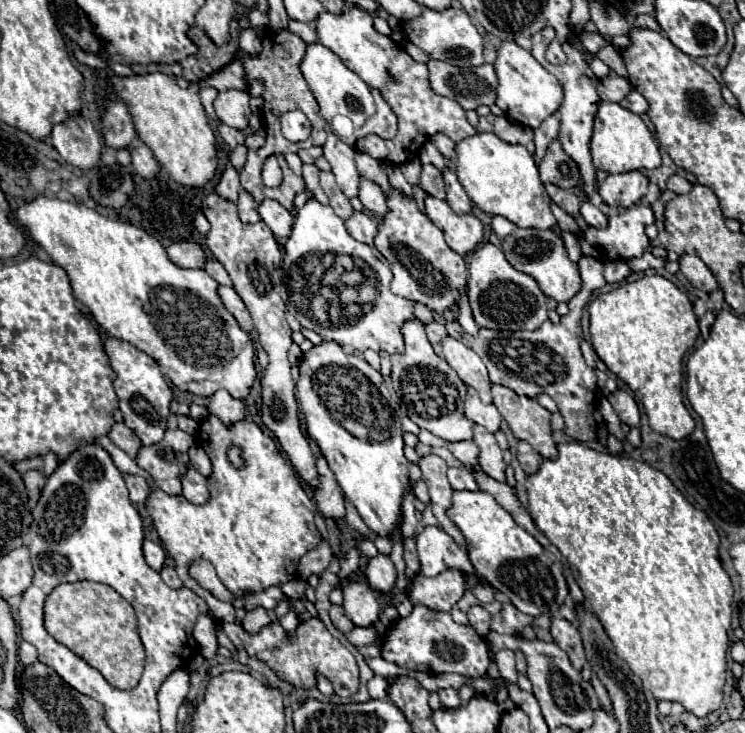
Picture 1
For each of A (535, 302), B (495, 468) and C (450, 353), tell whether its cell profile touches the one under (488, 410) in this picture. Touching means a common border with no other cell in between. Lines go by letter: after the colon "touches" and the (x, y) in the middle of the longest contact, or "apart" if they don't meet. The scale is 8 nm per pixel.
A: apart
B: touches (484, 427)
C: touches (478, 395)

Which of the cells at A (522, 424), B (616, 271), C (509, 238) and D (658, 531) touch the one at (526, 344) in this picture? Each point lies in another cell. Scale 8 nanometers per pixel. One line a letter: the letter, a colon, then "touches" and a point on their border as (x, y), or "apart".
A: touches (514, 391)
B: touches (603, 273)
C: touches (581, 281)
D: touches (580, 441)

